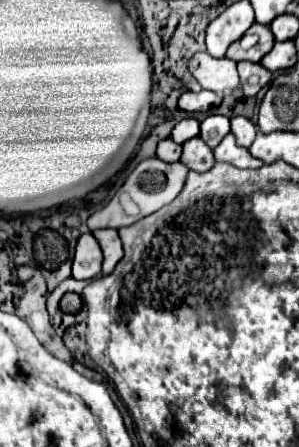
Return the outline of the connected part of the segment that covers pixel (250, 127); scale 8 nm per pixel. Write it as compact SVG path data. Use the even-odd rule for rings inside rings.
M244 116L230 118L230 124L232 124L232 134L236 136L236 144L248 148L256 136L256 126Z

